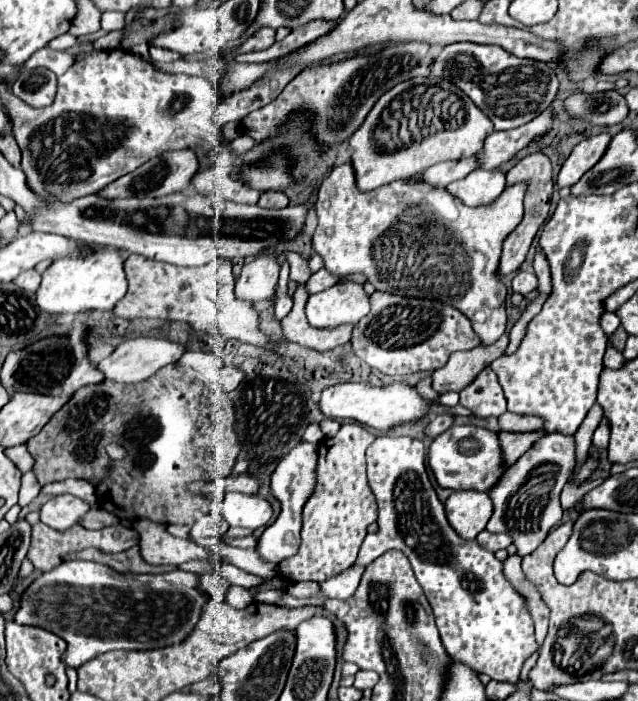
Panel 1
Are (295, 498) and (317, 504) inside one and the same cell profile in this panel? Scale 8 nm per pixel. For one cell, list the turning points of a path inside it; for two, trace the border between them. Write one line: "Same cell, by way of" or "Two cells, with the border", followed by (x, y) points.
Two cells, with the border (294, 555), (299, 551), (299, 546), (301, 545), (304, 505), (308, 502), (315, 489), (315, 466), (317, 466), (318, 462), (317, 448)

